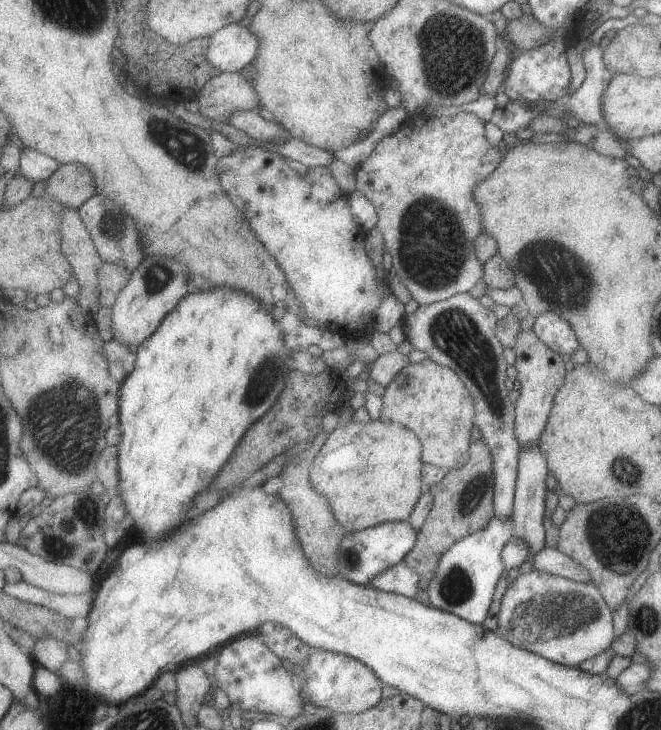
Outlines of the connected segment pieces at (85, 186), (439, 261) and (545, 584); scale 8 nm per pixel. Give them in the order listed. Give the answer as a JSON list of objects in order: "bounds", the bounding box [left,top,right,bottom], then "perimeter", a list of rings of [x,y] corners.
[{"bounds":[46,163,98,210],"perimeter":[[[80,163],[62,165],[47,182],[46,195],[61,200],[70,209],[79,210],[98,194],[95,174]]]},{"bounds":[359,112,510,305],"perimeter":[[[421,112],[409,117],[400,126],[398,132],[381,138],[376,141],[376,147],[371,152],[370,156],[365,160],[364,164],[359,168],[359,190],[364,193],[364,196],[375,206],[377,212],[378,221],[376,228],[382,233],[385,240],[385,250],[392,253],[392,270],[398,274],[399,280],[410,292],[412,298],[418,302],[419,305],[429,305],[436,301],[443,301],[457,295],[458,293],[468,293],[479,282],[483,282],[483,276],[485,274],[483,266],[484,263],[480,262],[477,258],[475,250],[476,238],[480,236],[482,232],[482,222],[480,222],[480,208],[474,200],[474,188],[478,182],[486,180],[494,170],[496,166],[500,166],[500,160],[505,157],[505,154],[510,150],[510,147],[506,146],[502,142],[498,146],[490,145],[488,139],[486,139],[485,125],[482,119],[480,119],[475,113],[459,112],[451,117],[433,117]]]},{"bounds":[498,569,616,667],"perimeter":[[[536,569],[507,585],[498,619],[499,631],[508,642],[569,667],[610,649],[616,637],[613,610],[594,583],[577,583]]]}]

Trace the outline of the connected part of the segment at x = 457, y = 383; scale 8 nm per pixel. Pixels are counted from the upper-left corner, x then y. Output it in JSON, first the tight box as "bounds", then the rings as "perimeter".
{"bounds":[382,358,474,471],"perimeter":[[[429,358],[419,364],[409,363],[385,388],[382,420],[400,422],[424,438],[423,461],[425,465],[448,471],[464,466],[470,458],[470,434],[474,426],[474,399],[455,370]]]}

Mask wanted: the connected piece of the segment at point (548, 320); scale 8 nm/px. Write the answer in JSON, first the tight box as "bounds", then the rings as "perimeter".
{"bounds":[532,311,581,356],"perimeter":[[[550,311],[537,316],[532,330],[546,346],[555,350],[560,356],[571,355],[581,347],[570,323],[555,312]]]}

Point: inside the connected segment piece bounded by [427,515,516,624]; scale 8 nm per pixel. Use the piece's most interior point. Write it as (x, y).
(467, 573)

